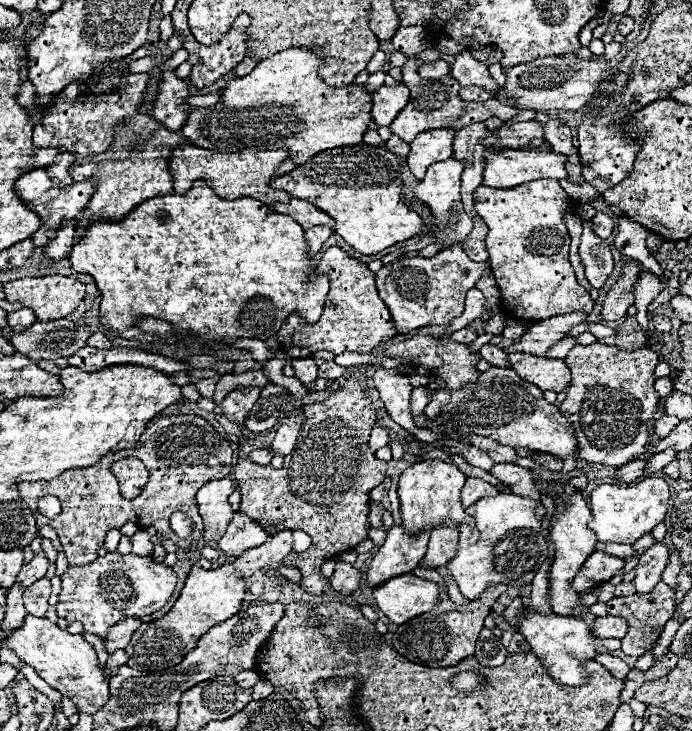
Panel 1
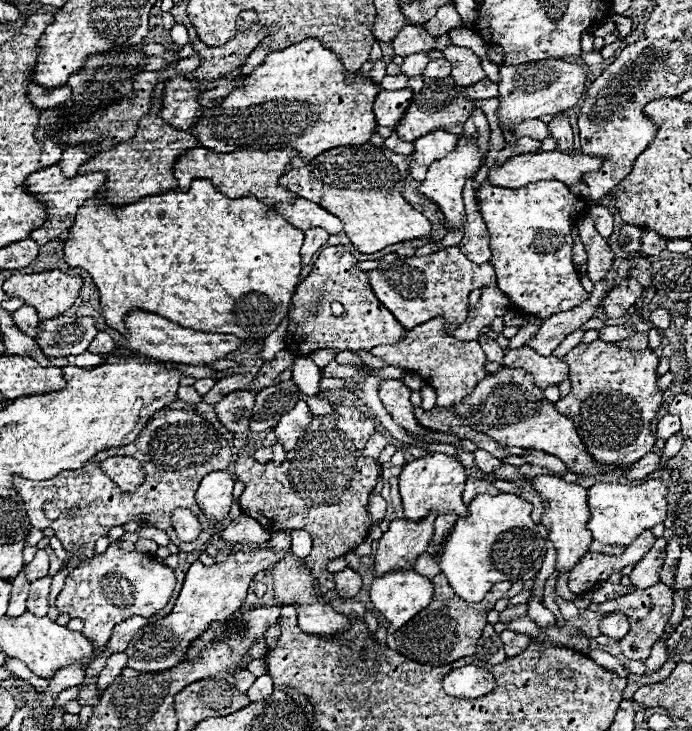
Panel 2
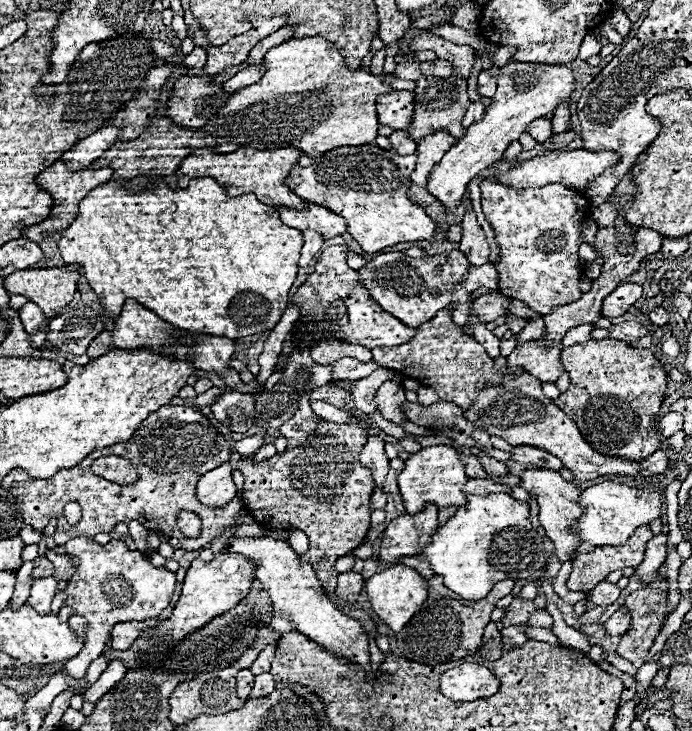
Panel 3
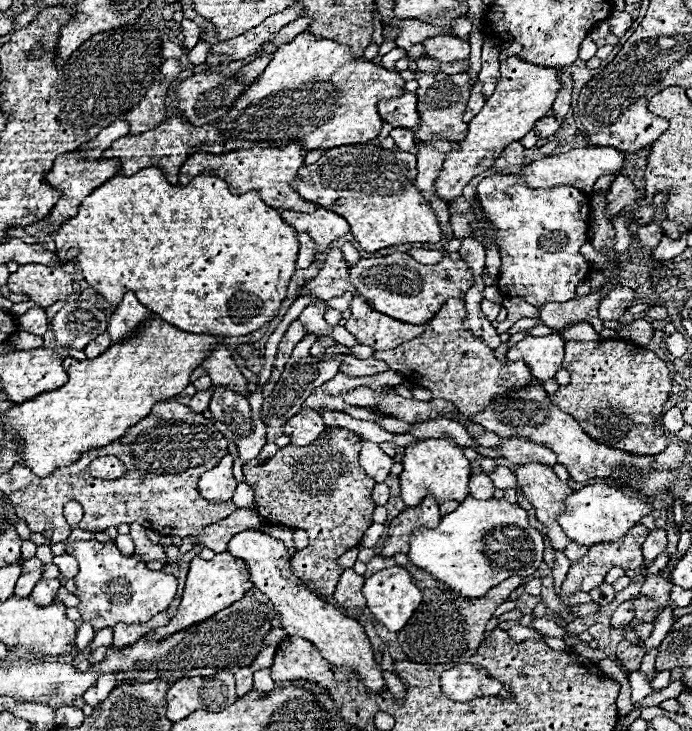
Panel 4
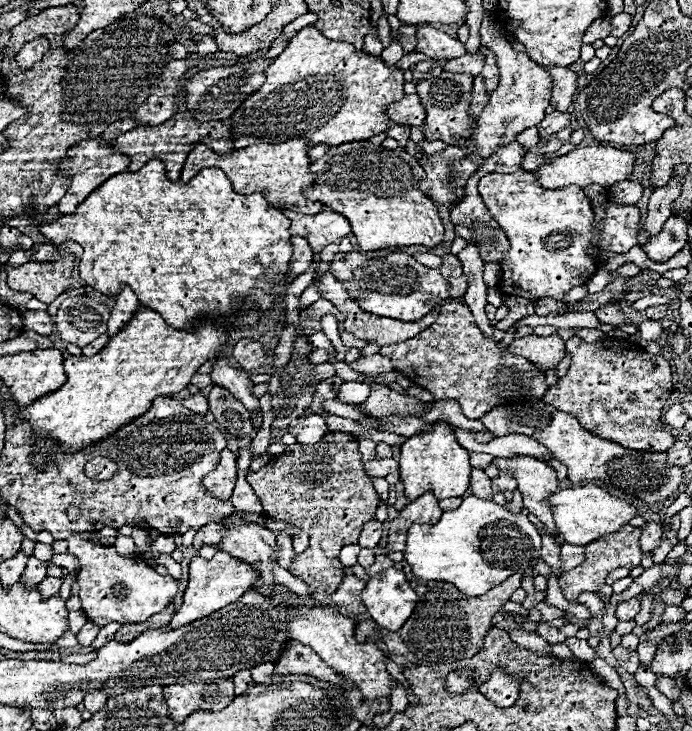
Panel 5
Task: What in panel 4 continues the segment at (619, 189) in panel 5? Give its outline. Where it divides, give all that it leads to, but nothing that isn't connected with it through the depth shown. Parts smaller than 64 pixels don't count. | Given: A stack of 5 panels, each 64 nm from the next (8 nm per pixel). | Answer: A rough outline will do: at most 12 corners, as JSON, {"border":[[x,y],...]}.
{"border":[[622,176],[606,194],[606,218],[636,204],[638,190]]}

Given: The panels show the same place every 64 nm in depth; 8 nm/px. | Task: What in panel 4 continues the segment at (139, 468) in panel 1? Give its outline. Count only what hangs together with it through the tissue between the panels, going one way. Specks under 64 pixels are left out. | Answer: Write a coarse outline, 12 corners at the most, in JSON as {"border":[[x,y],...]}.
{"border":[[116,456],[94,458],[88,466],[92,478],[118,480],[126,474]]}

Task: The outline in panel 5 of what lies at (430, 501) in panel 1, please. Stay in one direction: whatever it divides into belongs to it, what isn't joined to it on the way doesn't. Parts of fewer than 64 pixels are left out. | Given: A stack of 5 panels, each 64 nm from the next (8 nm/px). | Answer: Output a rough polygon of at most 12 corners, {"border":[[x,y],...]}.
{"border":[[446,422],[408,438],[400,480],[408,502],[462,498],[470,456]]}

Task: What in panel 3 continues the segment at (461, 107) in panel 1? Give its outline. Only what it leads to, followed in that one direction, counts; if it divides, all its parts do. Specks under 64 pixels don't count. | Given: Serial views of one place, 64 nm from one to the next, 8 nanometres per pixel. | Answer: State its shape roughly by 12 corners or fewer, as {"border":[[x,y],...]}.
{"border":[[420,76],[414,116],[406,128],[412,140],[432,132],[464,134],[464,110],[448,104],[460,78]]}

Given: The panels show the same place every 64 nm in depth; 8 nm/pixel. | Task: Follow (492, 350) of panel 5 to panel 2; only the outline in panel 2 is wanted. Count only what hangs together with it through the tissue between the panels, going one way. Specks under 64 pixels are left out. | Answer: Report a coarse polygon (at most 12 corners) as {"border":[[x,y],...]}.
{"border":[[444,318],[370,350],[412,370],[448,408],[488,372],[478,344],[446,334]]}

